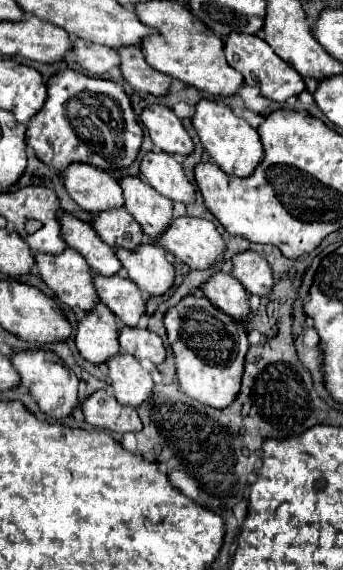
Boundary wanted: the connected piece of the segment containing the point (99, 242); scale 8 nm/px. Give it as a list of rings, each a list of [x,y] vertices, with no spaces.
[[[61,213],[59,225],[67,247],[73,247],[75,251],[79,251],[95,273],[99,275],[119,273],[121,263],[115,257],[115,249],[103,243],[103,239],[99,239],[99,235],[93,231],[89,223],[77,219],[71,213]]]

